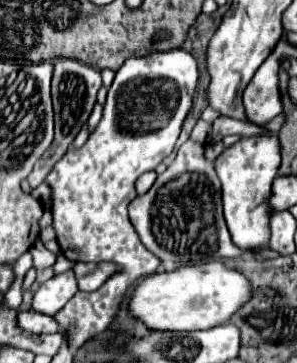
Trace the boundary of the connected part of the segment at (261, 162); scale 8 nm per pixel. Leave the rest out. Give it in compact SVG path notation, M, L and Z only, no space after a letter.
M277 135L241 137L215 159L215 171L223 191L223 213L233 243L243 249L267 247L269 241L269 195L273 175L281 165L281 147Z

